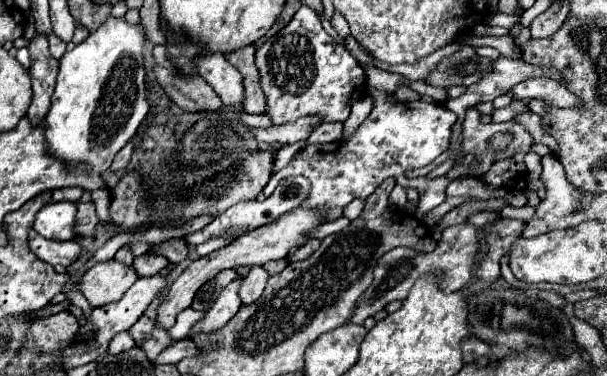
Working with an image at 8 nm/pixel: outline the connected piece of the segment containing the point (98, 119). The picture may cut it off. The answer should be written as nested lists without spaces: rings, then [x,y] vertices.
[[[113,16],[91,32],[85,42],[65,52],[59,62],[57,86],[43,132],[51,156],[71,168],[85,164],[87,170],[95,174],[103,174],[111,168],[115,154],[135,136],[149,112],[143,52],[143,26],[131,26],[123,18]]]

